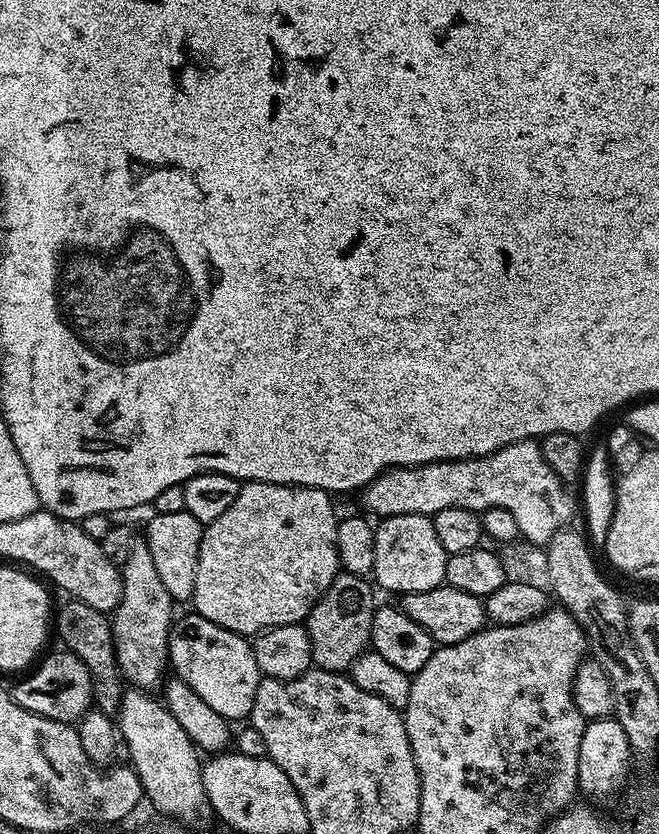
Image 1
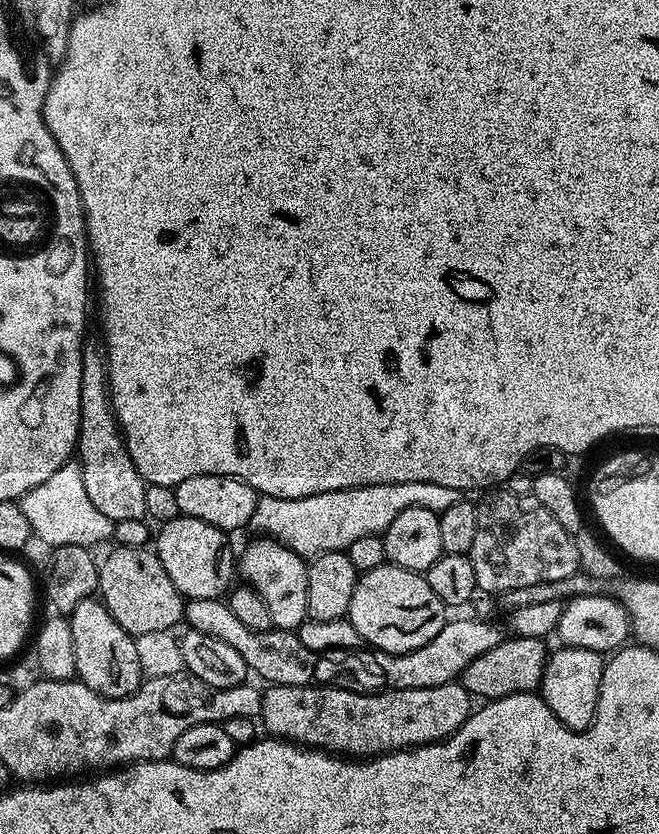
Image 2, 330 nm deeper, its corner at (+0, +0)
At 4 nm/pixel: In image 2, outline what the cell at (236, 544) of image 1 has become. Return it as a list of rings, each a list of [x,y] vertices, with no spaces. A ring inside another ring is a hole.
[[[256,538],[256,541],[244,553],[239,553],[238,572],[241,577],[244,575],[243,583],[253,588],[262,598],[262,602],[266,602],[266,610],[270,610],[275,627],[282,629],[283,632],[291,632],[299,629],[300,625],[308,619],[308,607],[306,606],[308,564],[305,557],[300,556],[286,545],[280,544],[276,539]]]

